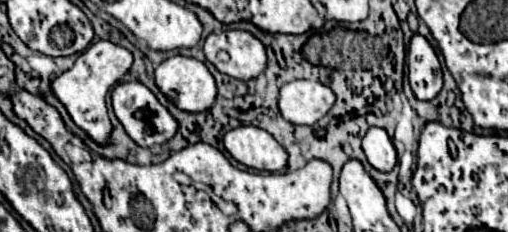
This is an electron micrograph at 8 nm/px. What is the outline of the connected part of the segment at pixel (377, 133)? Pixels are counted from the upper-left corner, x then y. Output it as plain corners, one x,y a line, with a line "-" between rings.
372,127
364,139
362,139
362,149
368,157
368,163
378,169
378,171
392,171
392,167
396,165
398,157
396,157
396,149
392,145
392,139
388,137
386,131
382,131
380,127

